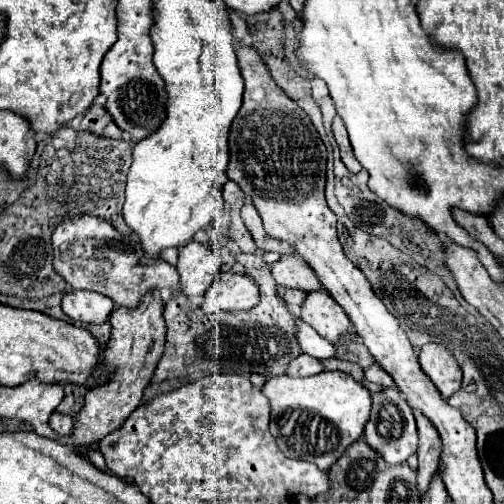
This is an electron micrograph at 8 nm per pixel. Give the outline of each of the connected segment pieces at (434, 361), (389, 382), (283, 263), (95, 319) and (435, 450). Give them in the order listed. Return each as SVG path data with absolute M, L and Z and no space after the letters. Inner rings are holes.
M426 344L426 348L420 350L418 360L424 374L434 382L444 400L448 400L454 392L460 390L462 370L454 362L454 356L446 352L442 346Z
M372 364L372 366L366 368L364 376L366 380L376 382L376 384L380 384L380 386L384 386L384 388L394 386L394 380L392 380L392 377L385 372L379 364Z
M282 256L272 266L272 278L282 288L298 288L304 292L312 292L322 288L318 278L314 276L314 270L308 268L308 264L298 256Z
M72 290L62 298L62 310L68 318L84 324L102 324L114 310L114 302L98 292Z
M414 412L414 416L416 416L416 424L418 424L418 436L420 436L416 488L418 488L418 496L422 498L424 492L428 492L430 482L434 478L434 472L438 468L438 458L440 458L442 444L440 444L440 436L432 428L432 424L420 412Z

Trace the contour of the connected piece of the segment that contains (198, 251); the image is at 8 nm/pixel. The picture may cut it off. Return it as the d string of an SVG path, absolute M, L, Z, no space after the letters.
M190 242L184 248L180 248L176 270L180 274L182 294L186 296L206 294L210 284L214 284L220 272L220 266L222 266L222 260L212 250L212 246Z

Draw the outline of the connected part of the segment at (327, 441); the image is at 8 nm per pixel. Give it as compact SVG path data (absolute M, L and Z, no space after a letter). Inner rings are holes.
M320 372L308 378L290 378L286 374L272 376L262 386L272 404L270 432L278 448L288 458L314 462L320 470L328 470L342 452L360 438L370 416L370 392L346 372Z

